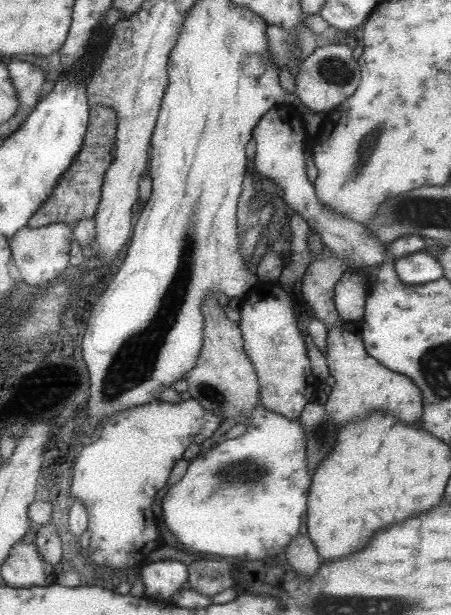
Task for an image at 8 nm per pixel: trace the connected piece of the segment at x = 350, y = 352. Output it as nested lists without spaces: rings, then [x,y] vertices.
[[[339,320],[327,333],[326,365],[334,384],[323,404],[324,410],[338,426],[345,426],[353,420],[367,418],[373,412],[386,412],[399,422],[419,422],[423,414],[423,397],[411,378],[389,370],[377,362],[364,347],[362,321]]]

